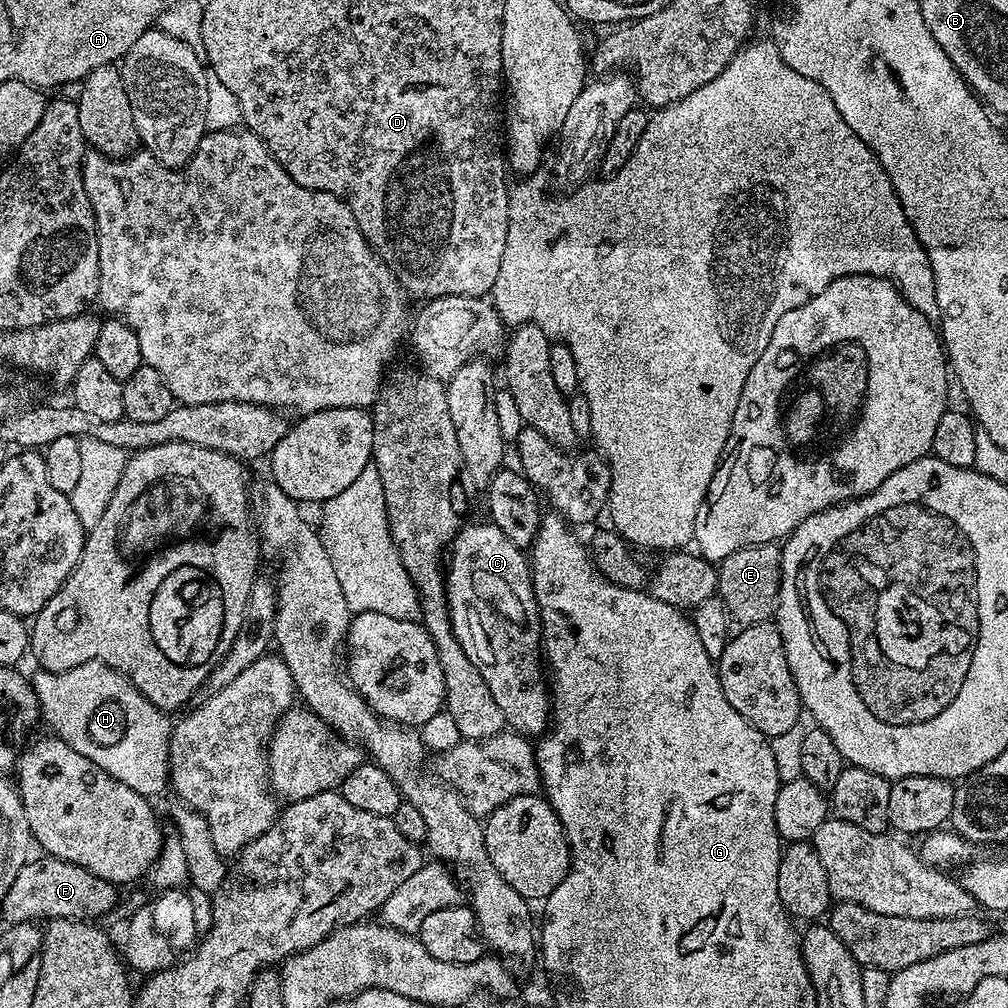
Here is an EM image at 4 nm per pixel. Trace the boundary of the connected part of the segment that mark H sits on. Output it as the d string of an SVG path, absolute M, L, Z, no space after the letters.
M91 660L82 666L74 666L74 670L69 672L46 672L43 670L36 670L36 673L31 673L32 689L40 703L40 714L43 723L48 723L53 733L59 739L65 740L67 744L74 750L78 750L78 754L83 754L85 758L90 758L90 762L94 762L94 766L102 766L102 770L106 770L106 774L110 774L118 782L122 782L122 786L130 786L130 790L134 790L138 794L149 798L157 798L160 796L170 784L170 777L168 774L168 739L172 737L173 725L170 723L169 713L164 712L158 706L154 706L154 702L150 702L141 692L128 681L121 672L115 672L110 666L106 666L102 660Z

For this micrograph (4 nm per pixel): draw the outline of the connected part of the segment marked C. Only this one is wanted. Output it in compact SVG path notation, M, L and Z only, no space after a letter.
M483 522L484 524L465 523L460 529L460 533L453 538L450 551L446 556L446 583L448 586L448 613L452 619L452 629L454 630L454 638L462 646L462 650L466 652L466 658L470 658L470 662L474 662L474 666L478 666L478 670L482 674L482 679L486 681L486 686L490 689L490 694L494 697L494 702L498 706L498 710L502 710L505 725L513 732L519 732L525 738L539 738L548 731L550 727L550 688L540 677L540 668L542 672L542 633L540 630L540 611L538 610L538 602L534 594L534 577L532 574L532 565L529 557L526 555L525 549L514 546L514 542L510 542L510 538L506 538L506 534L502 534L502 530L498 530L498 526L491 522Z

